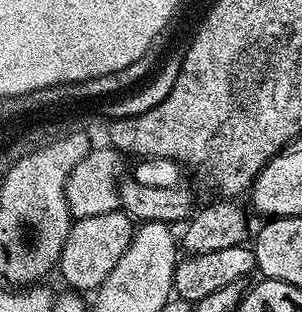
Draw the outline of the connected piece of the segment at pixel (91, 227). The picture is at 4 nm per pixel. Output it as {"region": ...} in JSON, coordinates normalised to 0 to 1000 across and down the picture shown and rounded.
{"region":[[[401,670],[344,679],[344,692],[255,702],[232,728],[225,769],[212,776],[205,817],[185,856],[189,875],[205,875],[205,891],[232,913],[222,920],[235,933],[321,933],[328,910],[358,885],[358,872],[384,859],[397,821],[411,821],[447,734],[447,702]]]}

